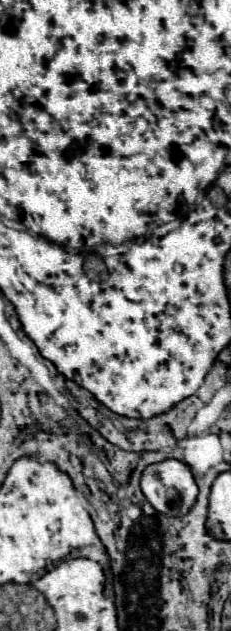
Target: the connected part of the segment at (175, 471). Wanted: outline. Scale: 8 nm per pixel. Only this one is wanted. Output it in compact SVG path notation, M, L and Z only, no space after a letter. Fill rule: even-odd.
M165 459L145 467L141 491L155 511L167 517L185 515L197 499L197 483L189 465L177 459Z

